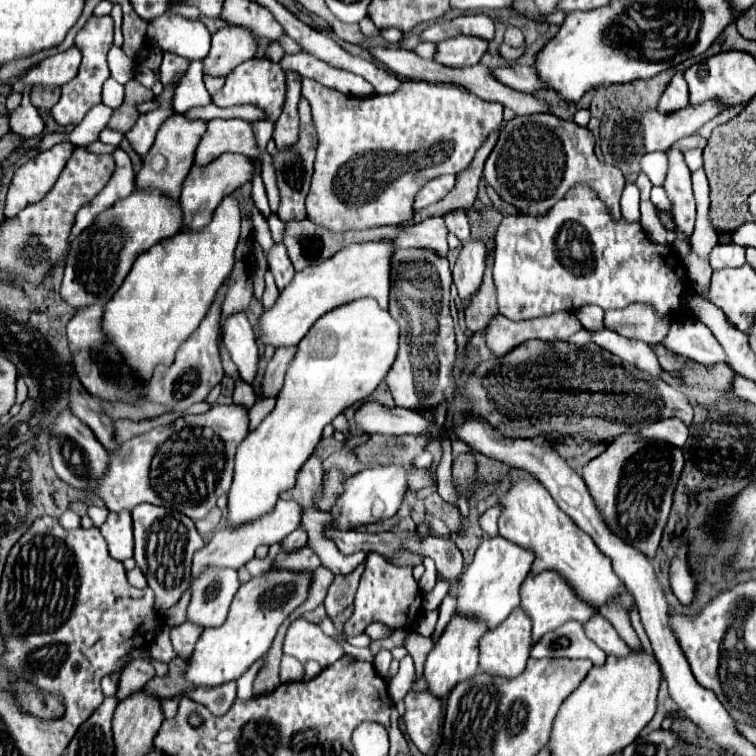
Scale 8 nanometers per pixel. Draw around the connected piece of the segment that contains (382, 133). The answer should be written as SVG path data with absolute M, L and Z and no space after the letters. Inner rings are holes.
M304 78L302 96L310 102L312 122L318 132L314 176L306 196L306 218L332 232L398 226L412 220L418 190L432 178L442 174L460 174L466 170L478 148L492 132L500 130L500 124L504 122L504 106L500 106L500 102L486 102L476 94L450 84L404 80L392 94L356 98L328 88L316 80Z

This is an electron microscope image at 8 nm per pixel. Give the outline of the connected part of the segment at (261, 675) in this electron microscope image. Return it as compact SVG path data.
M286 618L284 624L280 626L268 654L266 654L266 662L264 666L258 670L256 680L254 680L254 696L264 696L270 694L276 686L280 686L280 676L278 676L278 666L280 666L280 658L282 658L282 642L284 642L284 634L286 628L292 620Z

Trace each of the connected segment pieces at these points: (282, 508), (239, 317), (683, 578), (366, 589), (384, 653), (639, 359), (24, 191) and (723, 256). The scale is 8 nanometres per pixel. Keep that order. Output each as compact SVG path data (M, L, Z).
M280 500L274 508L272 514L266 514L260 522L248 524L248 526L240 526L240 530L216 530L212 540L194 554L194 564L192 564L192 580L196 580L200 574L206 572L206 568L234 568L238 570L240 566L244 566L248 560L254 558L254 550L260 544L272 546L276 542L280 542L284 536L288 536L290 532L294 532L300 526L300 506L296 502L286 502Z
M244 312L230 314L224 322L224 346L232 356L232 362L238 366L240 378L248 384L256 382L258 374L258 346L254 330Z
M680 548L678 556L672 560L670 584L672 584L672 590L674 590L676 598L682 604L690 604L692 602L696 584L694 584L694 578L690 576L690 572L688 572L688 566L686 566L686 560L684 560L684 548Z
M368 554L366 558L366 570L360 578L358 596L354 600L354 614L344 626L346 636L356 636L366 630L372 622L384 622L388 626L396 628L412 628L418 620L422 606L422 592L412 576L412 566L396 566L380 558L380 554Z
M380 650L376 654L376 660L374 660L374 668L380 676L386 676L388 674L388 666L390 666L390 660L392 660L392 654L388 650Z
M600 328L596 330L594 338L592 338L598 346L602 346L604 350L612 352L614 356L638 366L640 370L660 378L664 374L654 350L650 344L646 342L638 342L638 340L632 340L632 338L624 338L612 330L606 330L606 328Z
M62 142L46 152L38 152L36 158L20 166L6 196L6 216L16 216L24 206L42 200L66 166L66 154L71 152L70 144Z
M716 244L716 248L710 252L710 266L714 270L720 268L734 268L746 264L746 248L738 244Z

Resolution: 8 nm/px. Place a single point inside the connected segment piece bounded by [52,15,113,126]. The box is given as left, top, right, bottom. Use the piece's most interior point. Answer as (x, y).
(96, 38)

